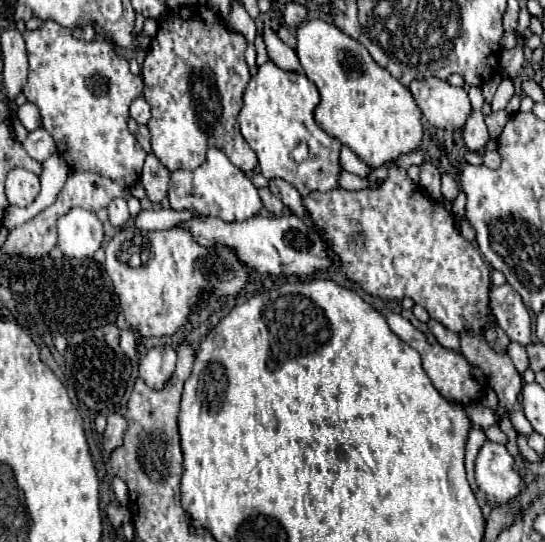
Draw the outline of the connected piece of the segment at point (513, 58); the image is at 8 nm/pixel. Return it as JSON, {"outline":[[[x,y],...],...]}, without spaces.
{"outline":[[[516,37],[516,47],[510,53],[500,57],[500,63],[502,63],[508,77],[514,77],[520,71],[522,63],[524,63],[524,47],[526,47],[524,37]]]}

